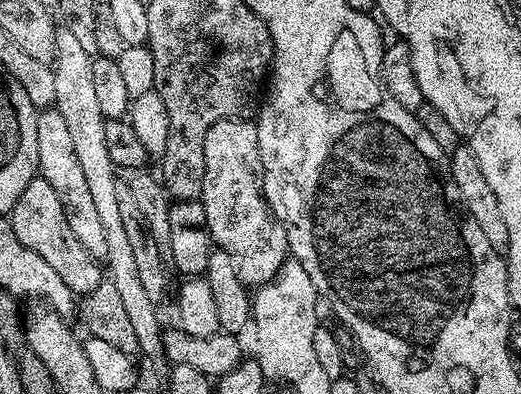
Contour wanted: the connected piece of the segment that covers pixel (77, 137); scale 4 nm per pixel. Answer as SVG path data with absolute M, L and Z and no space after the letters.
M64 28L57 30L55 48L51 59L55 78L55 100L53 106L67 123L67 132L71 136L71 148L75 148L75 157L79 159L79 168L87 180L87 188L91 191L91 200L95 200L95 208L99 212L99 220L103 232L107 236L107 256L103 259L107 267L108 281L115 284L119 296L123 296L123 305L127 317L131 320L131 329L135 332L138 351L149 358L160 359L163 355L161 335L163 325L157 319L155 299L149 295L140 279L143 271L142 263L137 257L135 248L131 248L130 227L123 224L123 203L117 199L118 167L114 166L107 153L107 142L103 140L105 118L99 112L99 103L95 96L91 81L91 55L83 52L83 47L71 32Z

